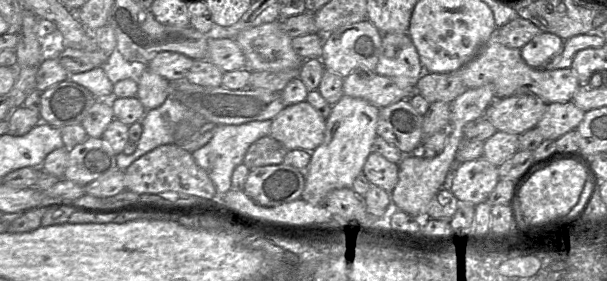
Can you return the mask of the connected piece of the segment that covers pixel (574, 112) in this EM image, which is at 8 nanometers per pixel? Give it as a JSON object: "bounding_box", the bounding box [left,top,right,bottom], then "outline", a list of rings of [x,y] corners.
{"bounding_box":[536,101,585,140],"outline":[[[572,101],[550,103],[536,127],[544,140],[557,140],[567,132],[575,130],[583,120],[585,113]]]}

